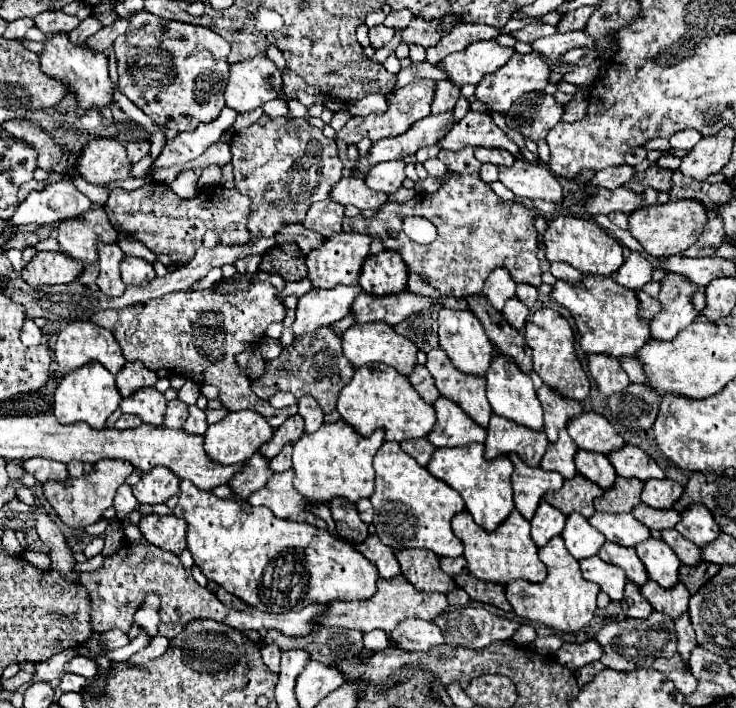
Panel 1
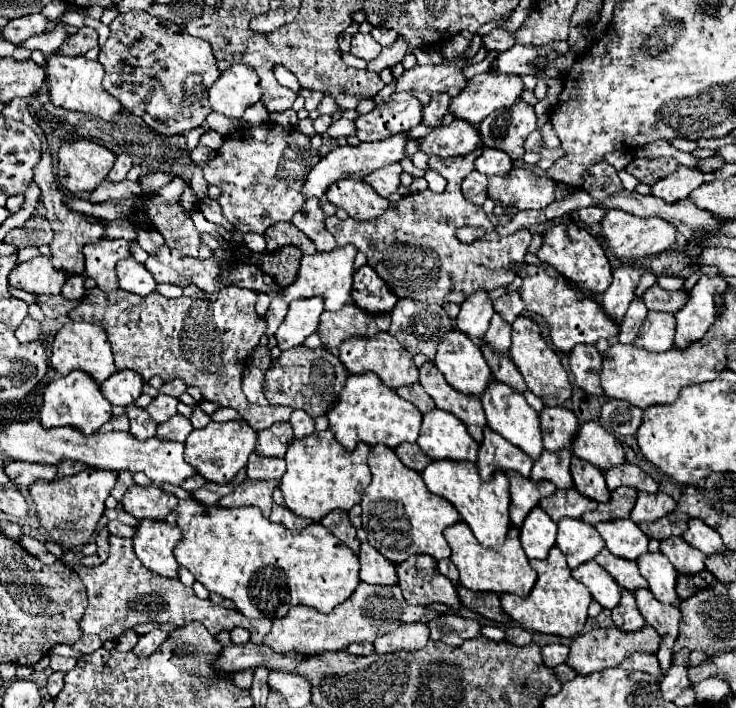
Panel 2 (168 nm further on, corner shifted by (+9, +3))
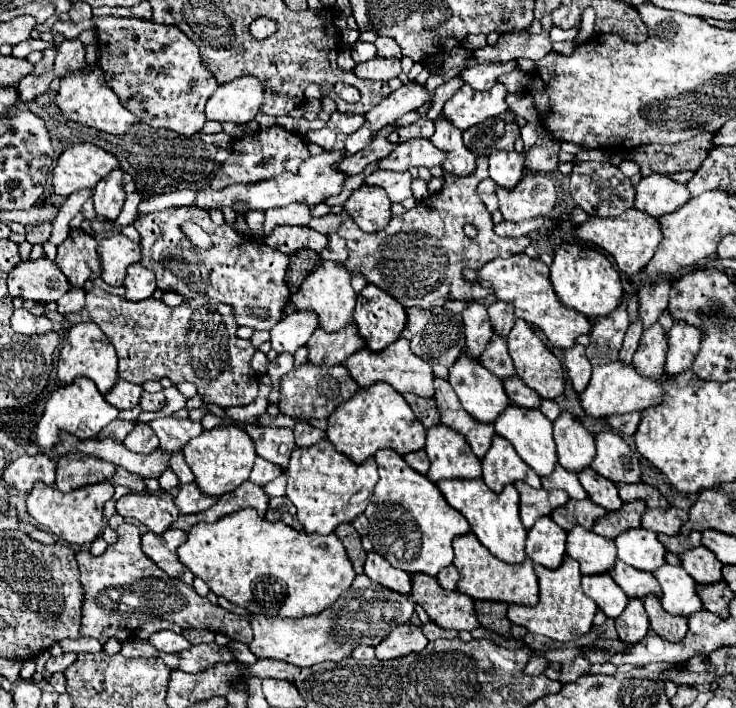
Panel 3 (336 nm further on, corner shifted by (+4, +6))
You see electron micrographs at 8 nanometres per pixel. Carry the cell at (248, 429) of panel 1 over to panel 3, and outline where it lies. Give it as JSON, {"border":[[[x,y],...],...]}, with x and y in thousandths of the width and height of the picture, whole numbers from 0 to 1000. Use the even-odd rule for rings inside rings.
{"border":[[[299,600],[285,609],[274,609],[269,617],[255,623],[247,640],[266,674],[269,688],[274,688],[274,694],[283,699],[304,699],[318,694],[323,685],[329,685],[337,677],[348,648],[342,617],[318,600]]]}

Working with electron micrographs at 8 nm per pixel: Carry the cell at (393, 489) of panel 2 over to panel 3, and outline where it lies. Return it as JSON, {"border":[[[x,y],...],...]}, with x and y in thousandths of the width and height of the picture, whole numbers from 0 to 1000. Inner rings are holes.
{"border":[[[519,634],[508,643],[514,654],[516,679],[508,688],[503,710],[495,727],[503,736],[500,758],[522,790],[530,798],[552,806],[552,809],[582,809],[592,812],[598,804],[609,801],[617,790],[614,761],[620,756],[630,756],[639,750],[639,739],[617,722],[598,699],[595,688],[573,668],[563,665],[549,654],[538,637]]]}

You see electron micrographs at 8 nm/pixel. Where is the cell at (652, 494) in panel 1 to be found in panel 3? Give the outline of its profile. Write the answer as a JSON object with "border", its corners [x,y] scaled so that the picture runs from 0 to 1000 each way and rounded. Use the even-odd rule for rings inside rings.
{"border":[[[908,716],[908,719],[878,719],[872,727],[872,744],[891,750],[891,753],[905,753],[905,756],[918,756],[927,744],[927,739],[932,736],[932,722],[918,719],[918,716]]]}

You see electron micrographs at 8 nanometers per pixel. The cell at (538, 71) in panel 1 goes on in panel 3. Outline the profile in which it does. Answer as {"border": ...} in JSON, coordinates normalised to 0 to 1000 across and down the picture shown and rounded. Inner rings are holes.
{"border":[[[674,117],[666,129],[647,129],[639,120],[630,120],[609,140],[601,162],[606,162],[625,185],[633,185],[658,168],[690,157],[688,134],[690,126],[682,117]]]}

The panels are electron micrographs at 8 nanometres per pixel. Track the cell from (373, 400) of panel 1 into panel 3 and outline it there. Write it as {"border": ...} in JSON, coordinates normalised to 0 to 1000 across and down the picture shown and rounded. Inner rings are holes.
{"border":[[[514,538],[508,541],[508,547],[489,547],[481,561],[457,575],[457,581],[446,589],[443,614],[459,637],[473,643],[481,654],[492,654],[522,631],[535,634],[541,643],[573,634],[579,606],[573,603],[557,572],[549,566],[549,561],[527,541]]]}

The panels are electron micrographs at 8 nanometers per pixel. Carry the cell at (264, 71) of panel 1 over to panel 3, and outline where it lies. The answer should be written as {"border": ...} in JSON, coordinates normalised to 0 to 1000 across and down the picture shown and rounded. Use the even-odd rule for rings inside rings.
{"border":[[[332,106],[293,126],[280,145],[280,168],[337,174],[348,165],[359,143],[359,117],[351,109]]]}

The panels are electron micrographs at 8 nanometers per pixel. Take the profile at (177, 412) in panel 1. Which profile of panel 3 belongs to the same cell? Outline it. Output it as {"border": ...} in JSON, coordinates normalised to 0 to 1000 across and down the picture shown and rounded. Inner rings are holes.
{"border":[[[193,555],[193,564],[190,564],[190,575],[196,581],[217,581],[220,575],[226,572],[226,561],[223,555]]]}

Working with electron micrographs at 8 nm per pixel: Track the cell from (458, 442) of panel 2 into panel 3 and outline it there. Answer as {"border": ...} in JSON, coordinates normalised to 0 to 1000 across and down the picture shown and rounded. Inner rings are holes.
{"border":[[[603,597],[582,606],[576,634],[587,654],[579,668],[587,682],[598,677],[644,677],[655,671],[655,654],[633,629],[633,617]]]}

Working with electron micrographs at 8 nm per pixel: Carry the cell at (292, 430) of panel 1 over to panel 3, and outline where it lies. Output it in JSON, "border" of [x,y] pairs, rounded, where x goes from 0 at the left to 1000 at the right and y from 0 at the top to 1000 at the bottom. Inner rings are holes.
{"border":[[[326,600],[348,626],[348,640],[361,651],[380,657],[383,662],[391,660],[394,640],[399,637],[399,612],[391,603],[356,603],[356,600]]]}

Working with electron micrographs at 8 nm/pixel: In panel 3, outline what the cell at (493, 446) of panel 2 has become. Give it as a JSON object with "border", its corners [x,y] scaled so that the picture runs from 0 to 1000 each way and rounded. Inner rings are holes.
{"border":[[[671,614],[668,631],[655,648],[655,665],[658,682],[674,696],[679,696],[685,685],[698,679],[715,679],[726,691],[734,688],[734,674],[726,671],[726,662],[715,660],[715,654],[704,648],[698,631],[693,631],[693,626],[688,626],[688,620],[682,620],[679,614]]]}

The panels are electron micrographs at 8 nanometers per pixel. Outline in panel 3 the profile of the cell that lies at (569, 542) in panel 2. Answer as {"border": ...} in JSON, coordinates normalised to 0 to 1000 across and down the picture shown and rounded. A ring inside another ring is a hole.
{"border":[[[783,742],[772,750],[769,781],[788,795],[791,812],[823,809],[837,792],[834,764]]]}

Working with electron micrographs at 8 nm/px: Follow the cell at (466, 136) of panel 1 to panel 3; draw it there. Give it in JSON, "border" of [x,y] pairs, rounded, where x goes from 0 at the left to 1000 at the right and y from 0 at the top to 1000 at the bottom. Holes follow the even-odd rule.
{"border":[[[554,196],[516,227],[516,239],[552,242],[557,236],[590,236],[603,230],[603,225],[606,213],[590,208],[584,196]]]}

